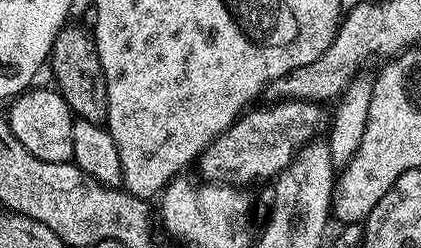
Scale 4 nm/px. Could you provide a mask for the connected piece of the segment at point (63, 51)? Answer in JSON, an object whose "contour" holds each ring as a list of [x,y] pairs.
{"contour":[[[65,26],[58,34],[52,46],[50,68],[56,78],[55,90],[68,102],[72,114],[77,119],[94,121],[104,125],[108,122],[108,86],[102,65],[98,61],[96,40],[80,27]]]}

